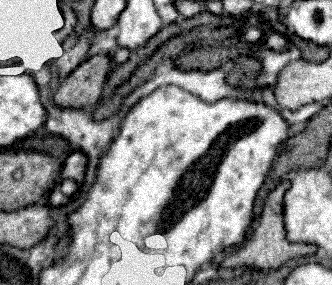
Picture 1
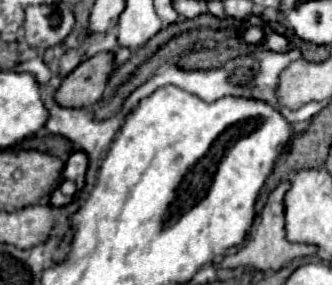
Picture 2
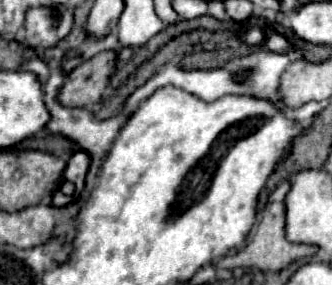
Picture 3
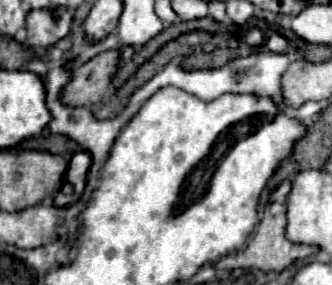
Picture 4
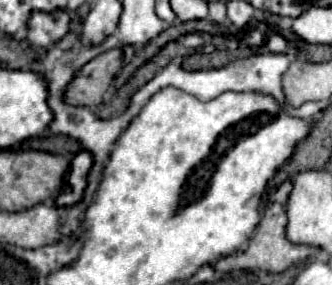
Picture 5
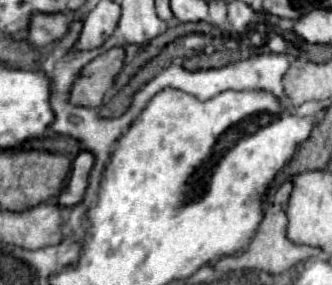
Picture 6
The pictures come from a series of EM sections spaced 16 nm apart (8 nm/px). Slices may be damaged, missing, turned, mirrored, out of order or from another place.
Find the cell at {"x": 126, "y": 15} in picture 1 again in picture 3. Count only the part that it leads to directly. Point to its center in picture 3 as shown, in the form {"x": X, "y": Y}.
{"x": 138, "y": 24}

